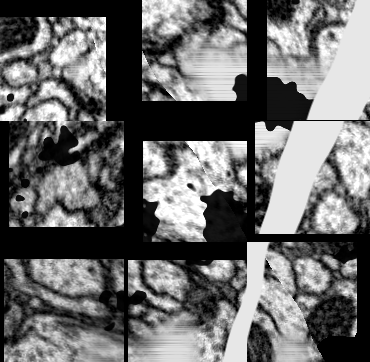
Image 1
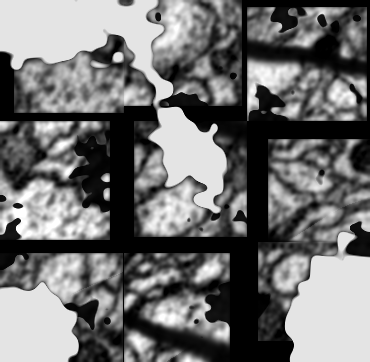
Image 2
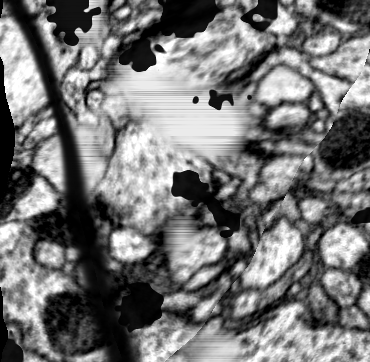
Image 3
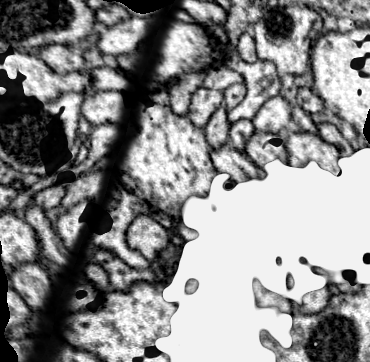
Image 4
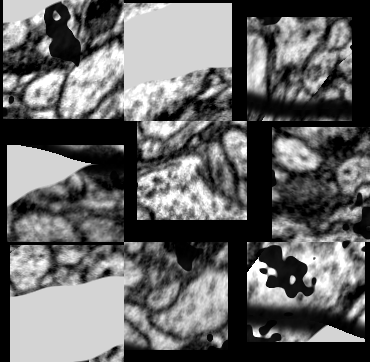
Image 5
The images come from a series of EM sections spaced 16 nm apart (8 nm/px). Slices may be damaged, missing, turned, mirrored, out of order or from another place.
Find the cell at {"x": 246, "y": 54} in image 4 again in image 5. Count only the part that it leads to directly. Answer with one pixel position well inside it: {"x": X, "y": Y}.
{"x": 340, "y": 32}

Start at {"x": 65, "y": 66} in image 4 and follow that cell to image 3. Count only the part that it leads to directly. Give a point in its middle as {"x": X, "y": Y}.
{"x": 323, "y": 44}

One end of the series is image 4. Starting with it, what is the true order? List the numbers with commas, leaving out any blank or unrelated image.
4, 1, 2, 3, 5

